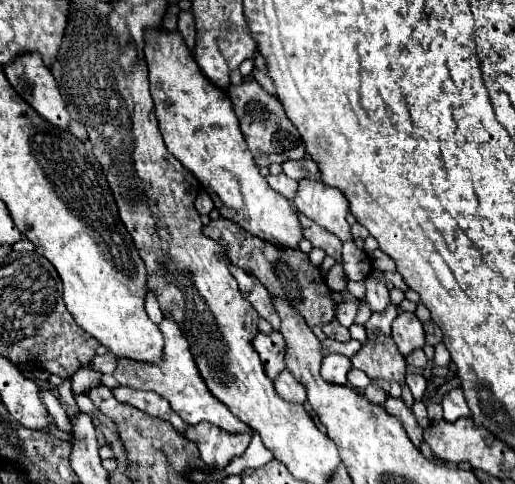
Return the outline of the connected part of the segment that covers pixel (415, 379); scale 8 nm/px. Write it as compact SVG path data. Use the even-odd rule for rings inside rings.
M408 373L406 375L406 385L410 387L414 399L422 399L424 397L424 391L426 391L426 379L424 379L424 375Z

